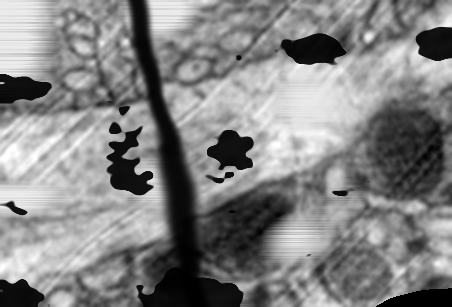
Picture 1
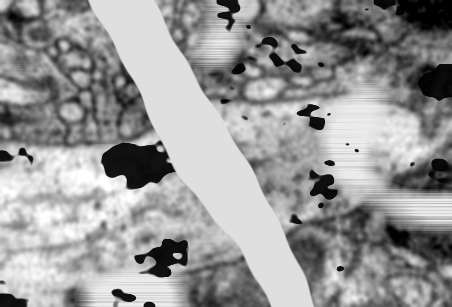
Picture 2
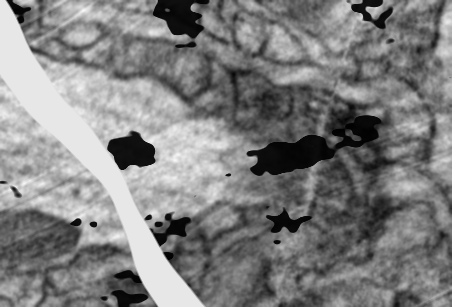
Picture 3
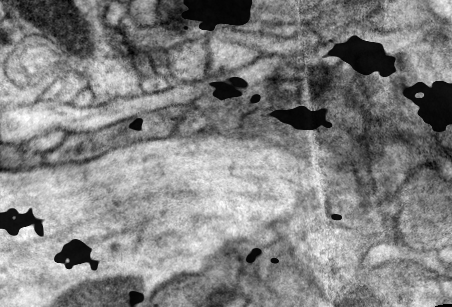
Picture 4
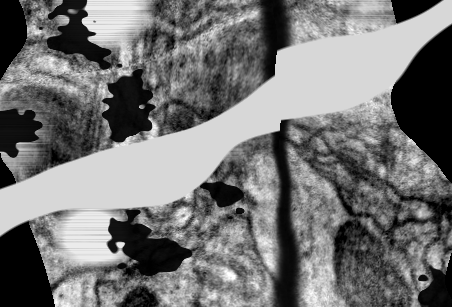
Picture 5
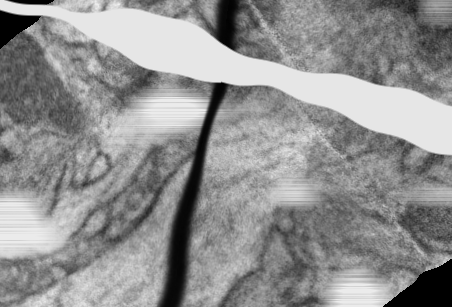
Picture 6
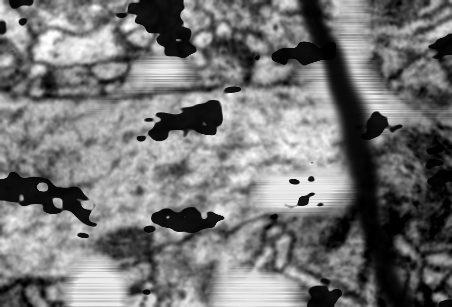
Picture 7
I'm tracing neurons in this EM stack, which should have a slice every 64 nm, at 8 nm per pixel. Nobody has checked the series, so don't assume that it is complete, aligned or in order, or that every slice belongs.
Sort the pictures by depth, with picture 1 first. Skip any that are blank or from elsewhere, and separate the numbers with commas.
1, 2, 7, 6, 4, 3, 5

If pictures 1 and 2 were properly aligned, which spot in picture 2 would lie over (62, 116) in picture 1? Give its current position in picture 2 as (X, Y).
(54, 152)

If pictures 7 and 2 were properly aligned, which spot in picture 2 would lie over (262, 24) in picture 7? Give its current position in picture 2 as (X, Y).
(247, 50)

